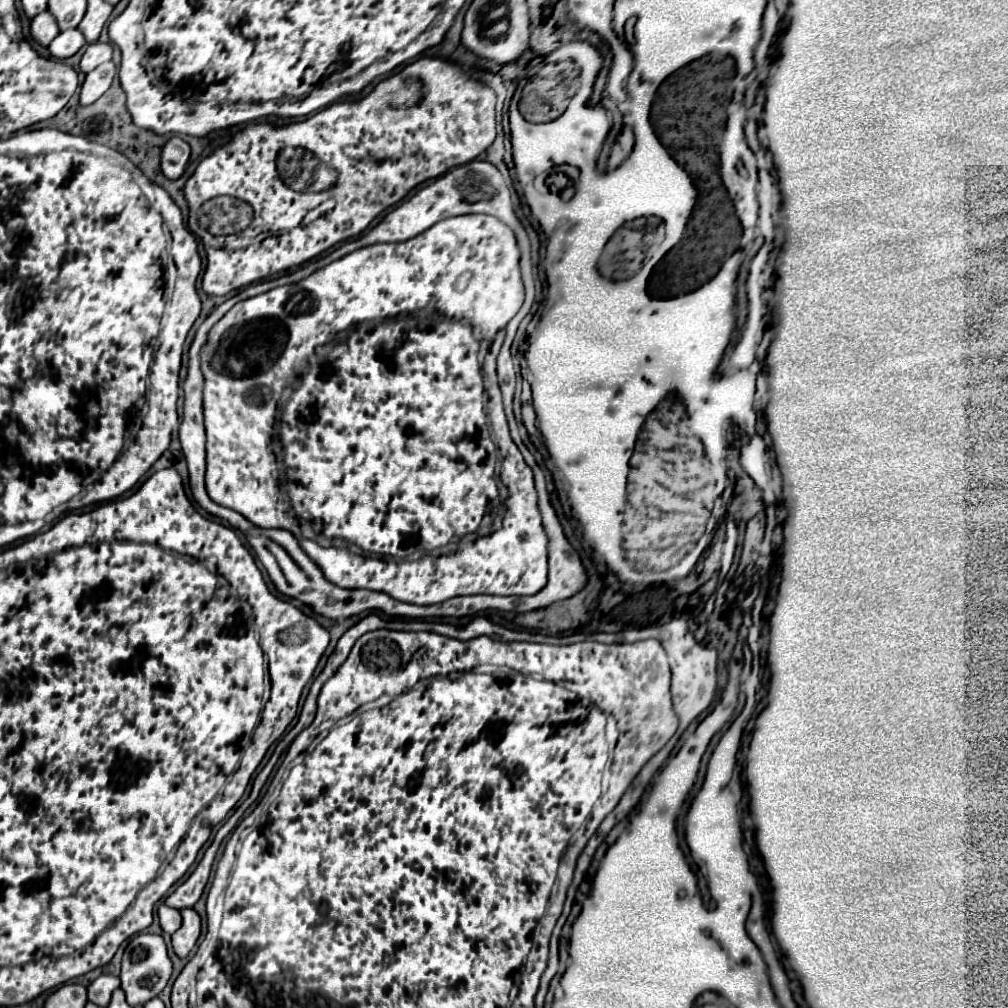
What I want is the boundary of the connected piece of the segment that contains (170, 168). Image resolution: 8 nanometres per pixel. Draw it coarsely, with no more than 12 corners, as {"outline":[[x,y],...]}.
{"outline":[[172,137],[162,151],[162,173],[176,181],[190,161],[190,145]]}

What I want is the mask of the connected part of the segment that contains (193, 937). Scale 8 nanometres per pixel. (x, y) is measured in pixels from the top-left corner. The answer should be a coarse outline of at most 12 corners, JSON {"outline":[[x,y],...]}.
{"outline":[[194,909],[182,911],[182,927],[172,935],[174,953],[184,959],[200,935]]}

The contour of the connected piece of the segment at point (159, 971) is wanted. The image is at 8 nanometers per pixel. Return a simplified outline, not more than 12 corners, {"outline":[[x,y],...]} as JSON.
{"outline":[[160,935],[124,949],[122,989],[130,1007],[158,997],[172,975]]}

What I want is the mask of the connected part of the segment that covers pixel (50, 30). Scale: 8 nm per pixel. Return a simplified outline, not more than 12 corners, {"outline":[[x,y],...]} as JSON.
{"outline":[[48,11],[30,23],[30,35],[48,47],[60,31]]}

